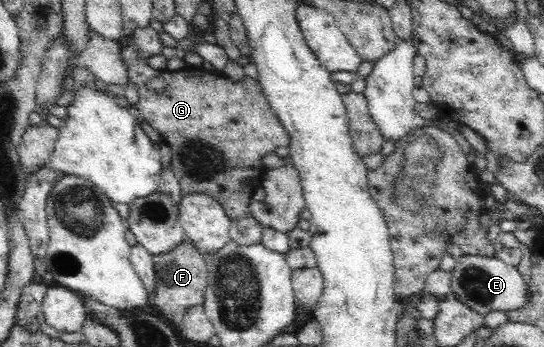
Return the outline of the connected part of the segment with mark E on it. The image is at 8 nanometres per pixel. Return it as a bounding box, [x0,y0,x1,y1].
[451,255,528,317]

